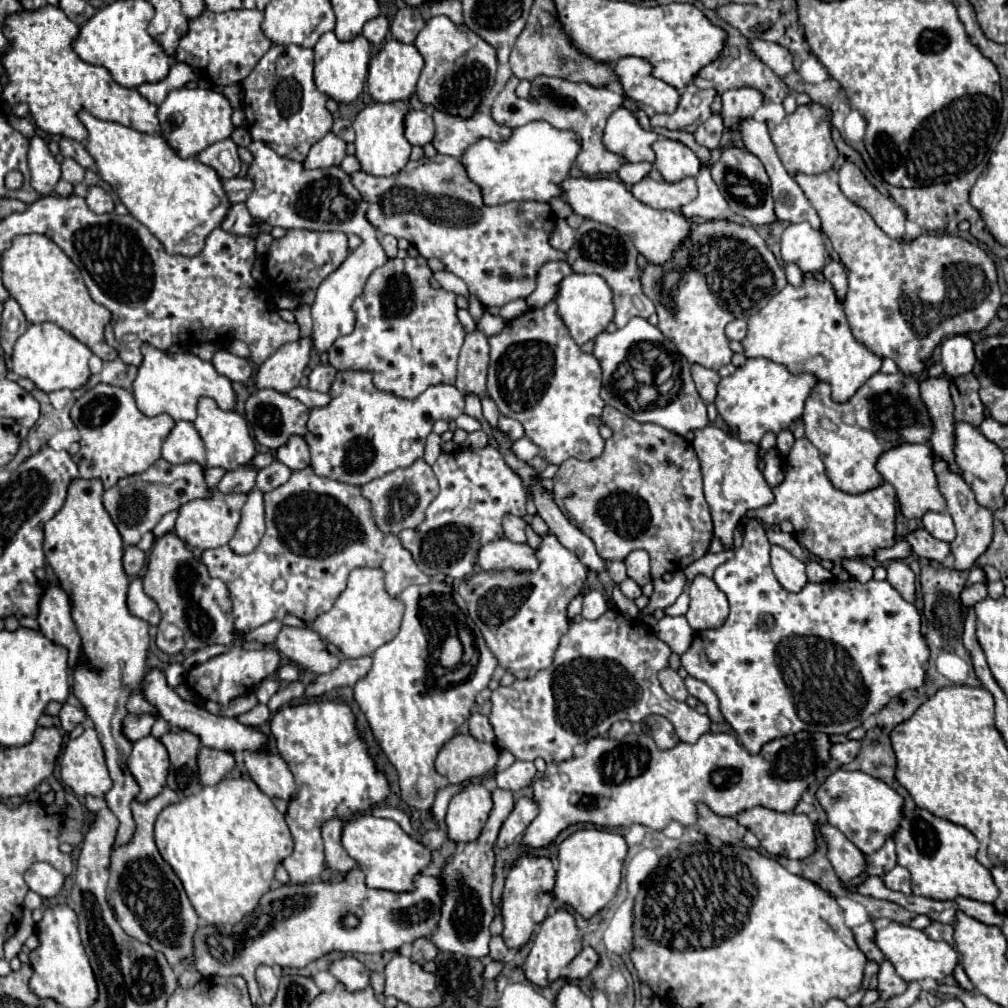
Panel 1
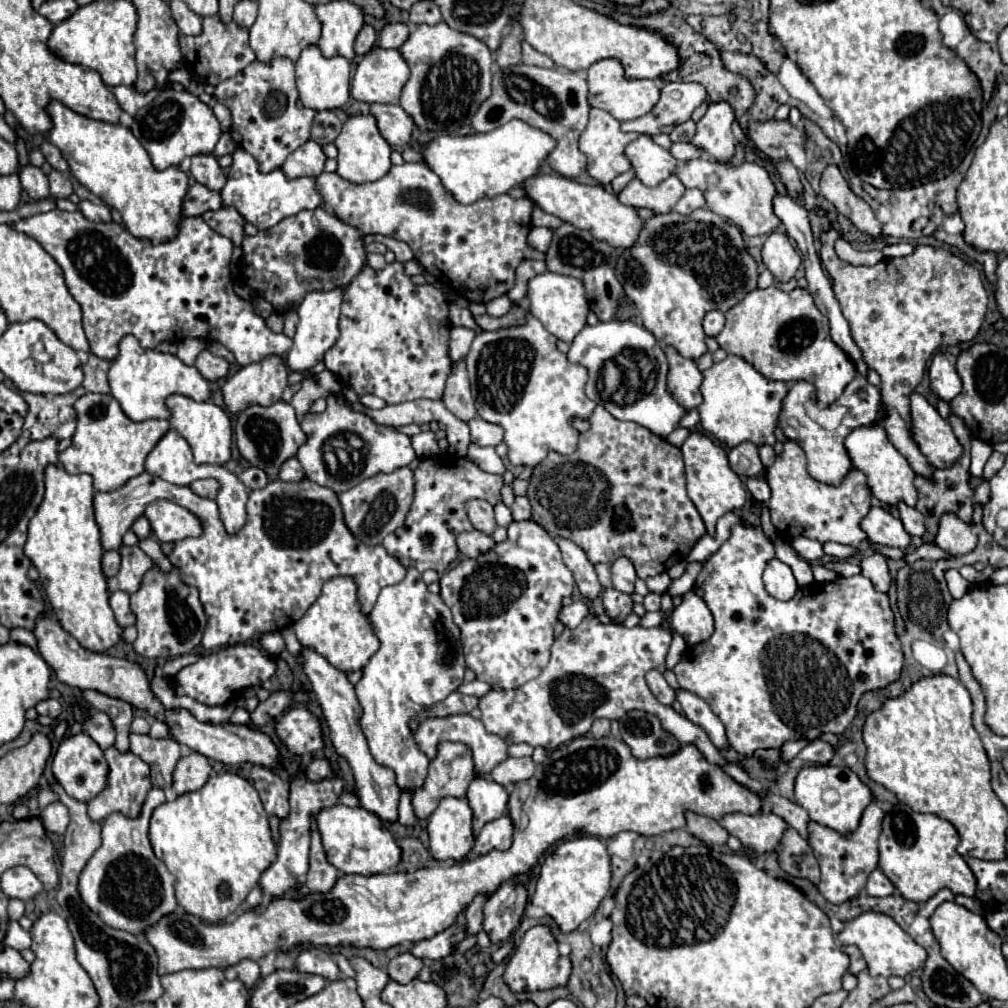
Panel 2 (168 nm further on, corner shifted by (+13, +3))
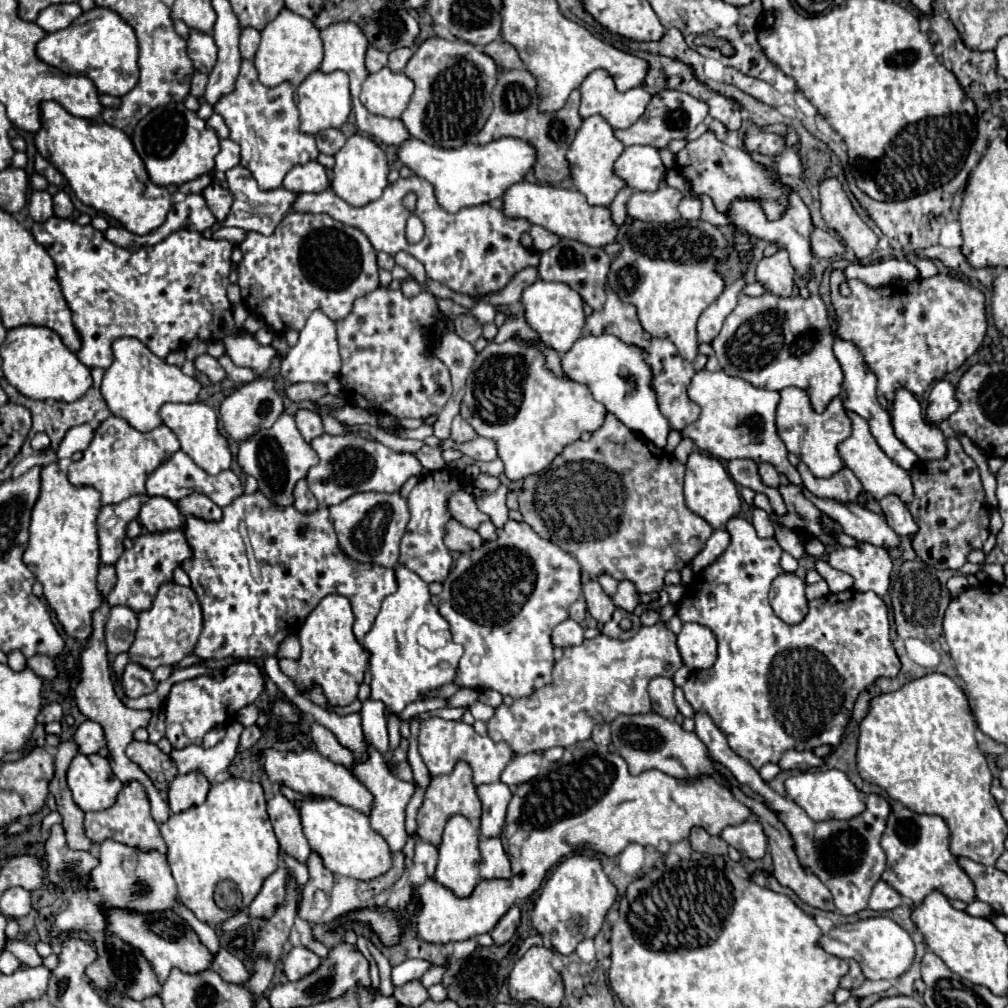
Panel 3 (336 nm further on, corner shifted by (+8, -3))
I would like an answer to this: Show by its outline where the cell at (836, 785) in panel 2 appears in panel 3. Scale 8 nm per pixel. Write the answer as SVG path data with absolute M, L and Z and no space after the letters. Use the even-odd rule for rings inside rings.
M818 770L818 772L802 772L790 776L786 780L786 792L792 802L796 802L814 822L824 820L852 820L864 812L864 794L848 780L848 776L840 770Z

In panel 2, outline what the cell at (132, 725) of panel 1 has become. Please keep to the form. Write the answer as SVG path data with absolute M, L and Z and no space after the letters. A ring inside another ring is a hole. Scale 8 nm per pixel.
M93 710L93 712L85 718L85 722L83 722L83 732L85 732L87 736L91 736L91 738L99 744L101 750L107 750L107 748L113 746L113 742L115 742L115 730L113 730L113 726L111 726L109 716L103 714L103 712L97 712L97 710Z

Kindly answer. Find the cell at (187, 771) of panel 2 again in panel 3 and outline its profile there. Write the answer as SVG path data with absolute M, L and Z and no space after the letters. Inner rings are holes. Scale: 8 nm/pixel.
M202 772L176 776L168 788L168 806L172 812L182 812L190 806L202 804L208 796L210 782Z

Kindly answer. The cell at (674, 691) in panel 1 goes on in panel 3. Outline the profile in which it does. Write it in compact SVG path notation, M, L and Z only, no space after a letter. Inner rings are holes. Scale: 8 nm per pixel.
M654 678L648 686L650 698L652 698L652 708L656 714L674 720L674 716L678 714L678 708L674 704L672 692L674 692L674 682L670 678Z

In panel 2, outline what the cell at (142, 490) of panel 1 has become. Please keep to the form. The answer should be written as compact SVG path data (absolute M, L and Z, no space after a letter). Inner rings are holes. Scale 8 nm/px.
M143 472L131 478L127 484L123 484L119 490L95 494L93 506L95 506L95 520L101 530L103 550L119 550L123 534L143 514L145 506L161 498L187 508L201 520L203 526L203 534L199 538L185 538L183 542L177 544L177 550L169 556L171 564L181 572L181 580L199 590L199 598L207 614L207 628L201 640L203 650L215 650L219 646L233 646L249 640L255 642L267 632L281 632L283 628L293 626L321 594L323 582L333 576L349 576L355 580L355 584L359 586L357 600L363 606L361 612L369 614L371 608L375 606L381 588L401 582L407 572L399 560L387 554L383 546L363 546L363 542L359 542L347 530L347 526L343 526L343 512L337 494L307 478L295 484L275 480L269 482L265 488L251 490L247 500L247 522L243 530L239 530L237 534L229 534L219 518L219 506L215 500L199 498L187 486L175 486Z

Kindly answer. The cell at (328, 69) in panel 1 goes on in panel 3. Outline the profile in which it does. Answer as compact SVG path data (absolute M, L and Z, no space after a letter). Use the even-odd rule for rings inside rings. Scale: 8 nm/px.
M314 70L298 88L298 110L300 110L300 130L308 134L316 134L324 128L340 128L352 110L352 96L350 96L350 82L348 74L342 70L336 72L322 72Z

